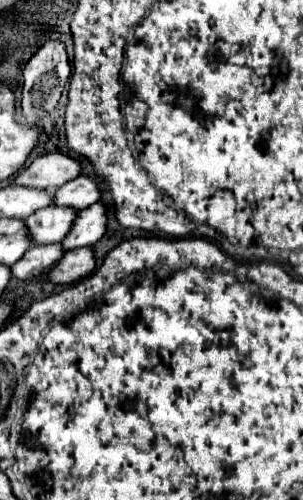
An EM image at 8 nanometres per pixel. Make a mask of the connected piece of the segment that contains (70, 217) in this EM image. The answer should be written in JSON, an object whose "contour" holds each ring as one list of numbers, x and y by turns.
{"contour":[[47,206,35,214,31,214,25,224,31,240,35,244,55,244,67,236,71,230,71,224,75,220,75,210,73,208,57,208,57,206]]}

